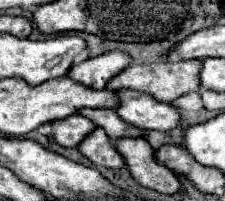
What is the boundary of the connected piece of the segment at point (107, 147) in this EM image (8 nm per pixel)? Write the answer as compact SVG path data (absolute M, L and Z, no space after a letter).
M96 128L78 148L96 166L106 166L106 168L124 166L124 158L118 154L116 144L106 136L104 128Z

